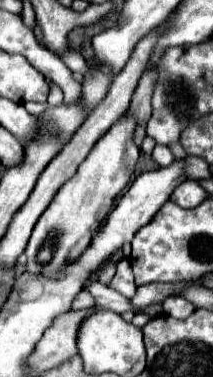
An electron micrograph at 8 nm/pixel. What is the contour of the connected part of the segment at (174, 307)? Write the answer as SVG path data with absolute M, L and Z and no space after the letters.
M177 296L177 298L169 298L169 300L165 300L163 310L165 310L165 314L175 316L175 318L187 318L189 314L193 314L195 306L193 306L187 298Z

